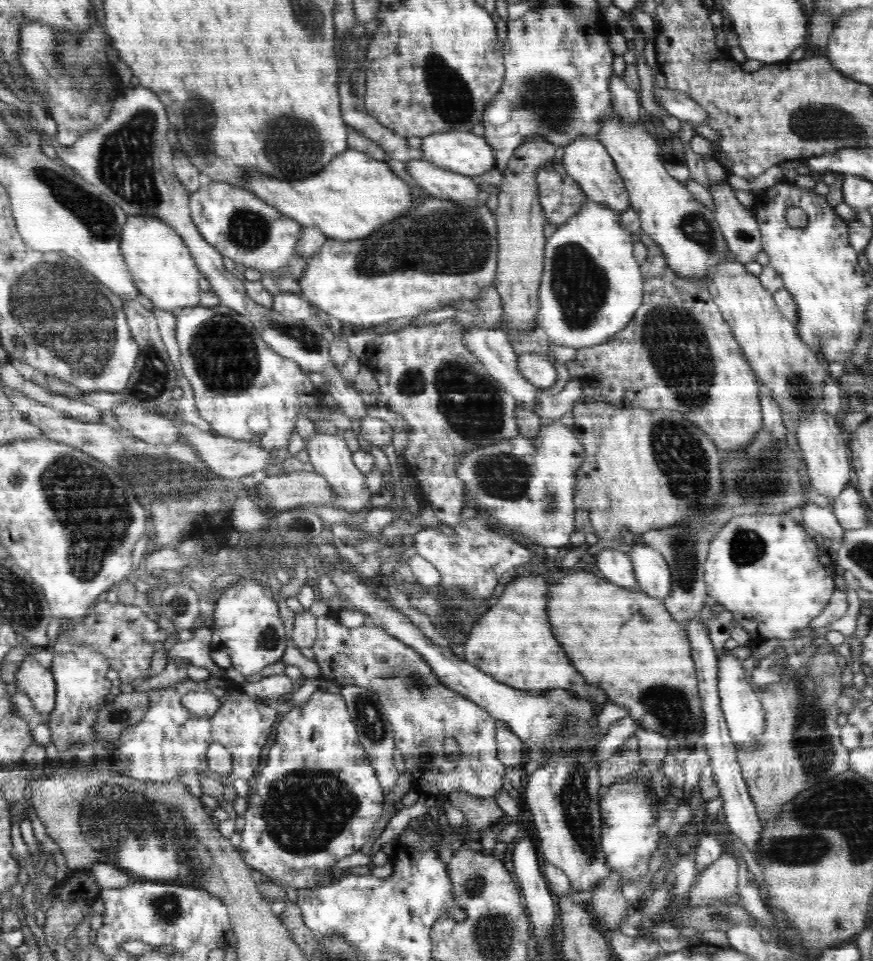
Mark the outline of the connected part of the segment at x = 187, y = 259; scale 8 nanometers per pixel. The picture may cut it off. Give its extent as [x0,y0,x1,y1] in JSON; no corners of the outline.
[120,216,200,312]

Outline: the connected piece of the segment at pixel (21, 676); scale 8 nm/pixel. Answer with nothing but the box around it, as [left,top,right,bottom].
[12,653,57,716]

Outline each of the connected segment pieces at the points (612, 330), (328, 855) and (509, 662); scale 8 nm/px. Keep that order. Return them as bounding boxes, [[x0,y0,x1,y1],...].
[[538,200,644,350],[239,687,384,888],[459,576,589,700]]

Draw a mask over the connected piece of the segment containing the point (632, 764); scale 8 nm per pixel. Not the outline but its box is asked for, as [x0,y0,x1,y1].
[598,737,642,788]

